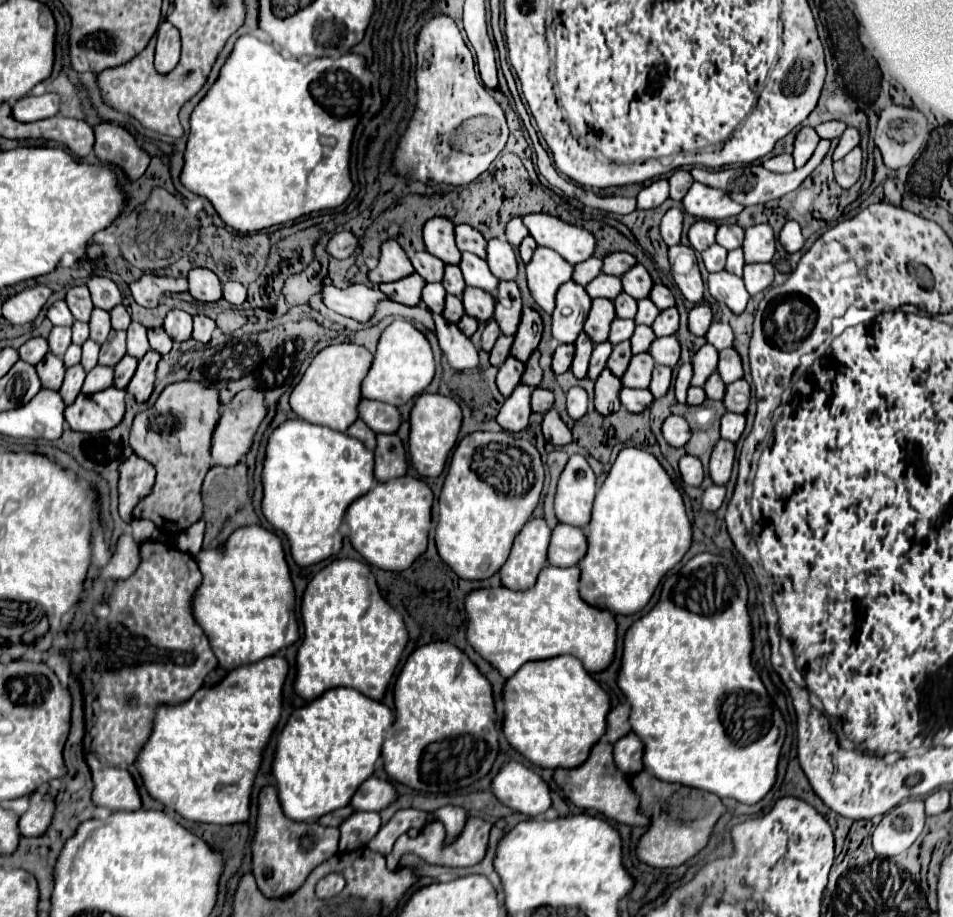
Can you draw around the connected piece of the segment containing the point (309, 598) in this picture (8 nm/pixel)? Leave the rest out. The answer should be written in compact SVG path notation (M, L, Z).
M336 559L322 571L318 571L308 583L302 599L302 623L304 637L298 649L298 673L294 681L294 689L300 697L312 701L332 687L352 687L376 701L386 695L392 675L406 649L408 631L400 613L396 613L396 609L392 609L392 605L388 605L388 601L384 601L384 597L380 595L376 577L372 575L368 563L354 559Z

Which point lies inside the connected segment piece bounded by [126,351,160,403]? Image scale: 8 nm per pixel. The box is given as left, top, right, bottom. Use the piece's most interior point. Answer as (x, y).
(141, 385)

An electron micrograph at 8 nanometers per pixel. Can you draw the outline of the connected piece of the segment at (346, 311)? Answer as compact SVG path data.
M350 285L348 289L324 287L322 295L326 307L360 323L372 319L378 303L388 299L378 287L366 287L366 285Z

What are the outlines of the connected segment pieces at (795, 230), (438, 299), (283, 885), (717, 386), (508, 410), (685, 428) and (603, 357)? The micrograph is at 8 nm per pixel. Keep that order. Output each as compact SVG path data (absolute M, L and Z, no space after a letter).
M788 221L784 229L780 231L780 243L788 253L796 253L804 247L804 237L800 231L800 225L796 221Z
M428 283L422 293L422 303L434 313L442 313L444 311L444 297L446 297L446 289L442 283Z
M264 787L258 797L256 837L252 845L252 873L260 891L268 899L280 899L296 893L310 871L338 851L340 829L314 823L298 823L282 813L276 787Z
M712 373L710 379L704 385L704 391L706 391L708 399L724 399L724 389L726 389L726 385L724 385L724 381L718 373Z
M518 385L516 391L504 401L496 421L500 423L500 427L504 431L524 431L528 427L528 419L530 419L530 395L532 389L528 385Z
M670 415L662 425L662 435L672 447L684 447L690 439L690 425L682 415Z
M608 341L598 343L598 345L594 347L594 353L592 353L592 359L590 359L590 369L588 369L588 377L590 377L592 381L596 381L598 375L602 373L602 369L606 367L606 361L608 361L610 353L612 353L612 345L610 345Z

